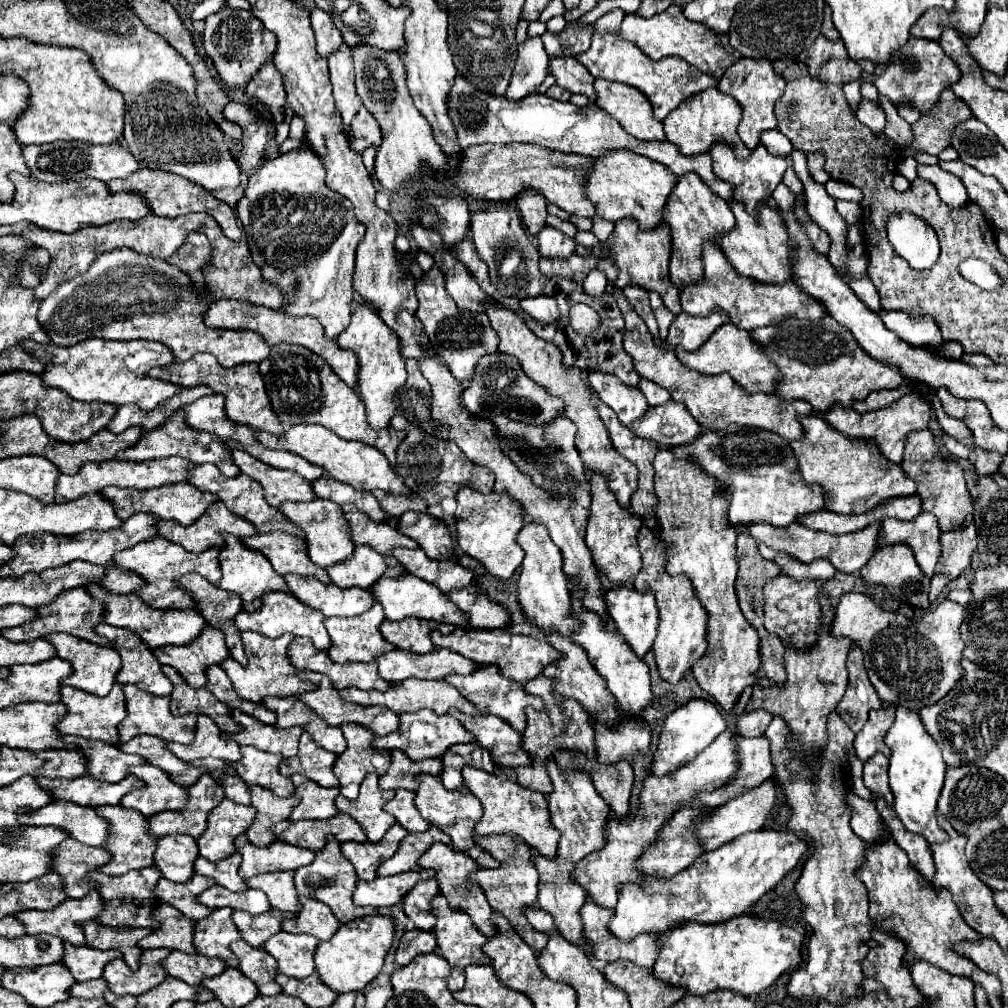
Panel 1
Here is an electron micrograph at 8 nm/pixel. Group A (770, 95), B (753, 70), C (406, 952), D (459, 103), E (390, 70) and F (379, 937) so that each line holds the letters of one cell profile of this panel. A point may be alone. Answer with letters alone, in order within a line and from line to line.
A B
C
D
E
F

